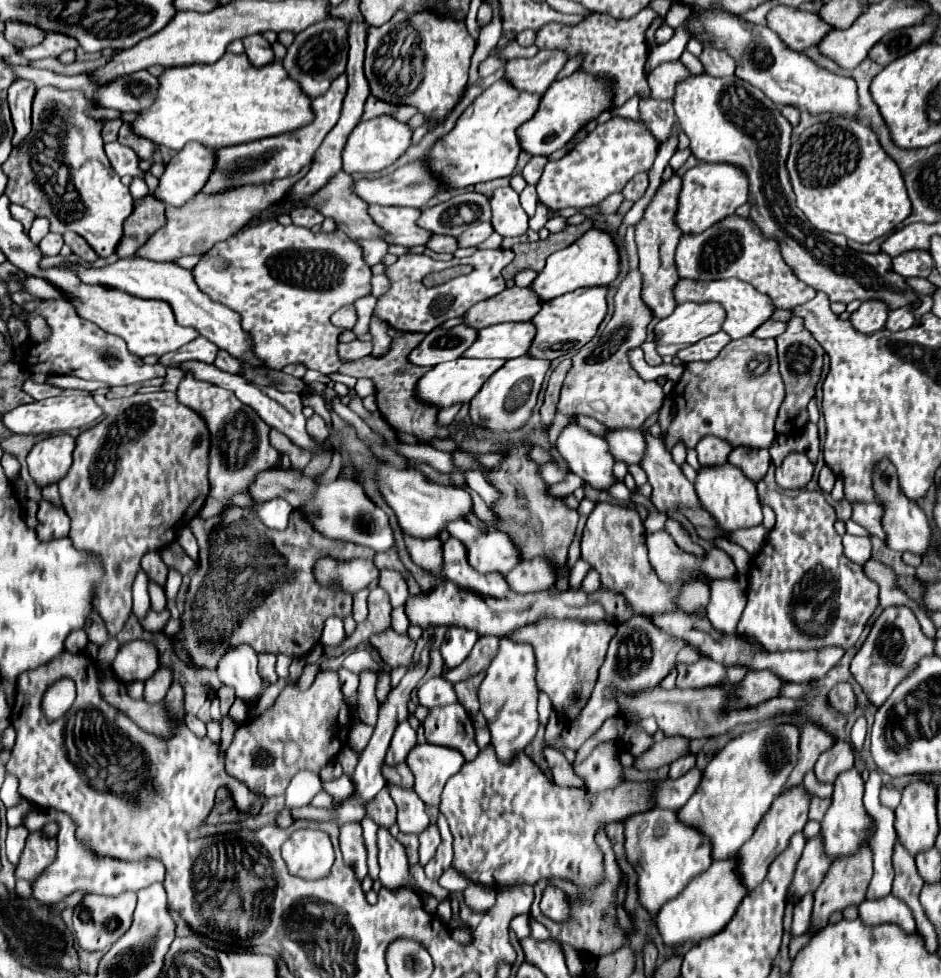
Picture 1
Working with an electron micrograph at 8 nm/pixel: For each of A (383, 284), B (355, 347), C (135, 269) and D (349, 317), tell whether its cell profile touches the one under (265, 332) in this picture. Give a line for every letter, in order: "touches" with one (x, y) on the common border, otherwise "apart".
A: touches (370, 284)
B: touches (338, 353)
C: touches (235, 311)
D: touches (336, 311)

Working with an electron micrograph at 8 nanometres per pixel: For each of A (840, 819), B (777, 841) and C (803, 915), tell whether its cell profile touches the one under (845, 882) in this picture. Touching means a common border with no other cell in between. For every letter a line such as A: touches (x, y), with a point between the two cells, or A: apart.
A: touches (851, 854)
B: apart
C: touches (811, 912)

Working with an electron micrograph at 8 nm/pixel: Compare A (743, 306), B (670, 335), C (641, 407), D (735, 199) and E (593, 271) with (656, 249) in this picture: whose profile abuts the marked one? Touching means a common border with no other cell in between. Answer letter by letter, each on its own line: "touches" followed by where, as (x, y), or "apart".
A: touches (673, 291)
B: touches (670, 313)
C: touches (641, 296)
D: touches (677, 207)
E: apart

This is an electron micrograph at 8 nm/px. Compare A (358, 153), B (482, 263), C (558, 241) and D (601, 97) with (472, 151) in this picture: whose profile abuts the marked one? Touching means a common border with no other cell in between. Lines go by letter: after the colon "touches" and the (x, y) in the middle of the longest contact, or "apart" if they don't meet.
A: apart
B: apart
C: apart
D: touches (525, 122)

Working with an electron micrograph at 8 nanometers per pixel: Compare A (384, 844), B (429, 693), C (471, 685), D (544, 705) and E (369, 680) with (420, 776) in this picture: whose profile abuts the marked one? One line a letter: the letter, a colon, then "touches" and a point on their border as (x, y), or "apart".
A: apart
B: apart
C: apart
D: apart
E: apart

